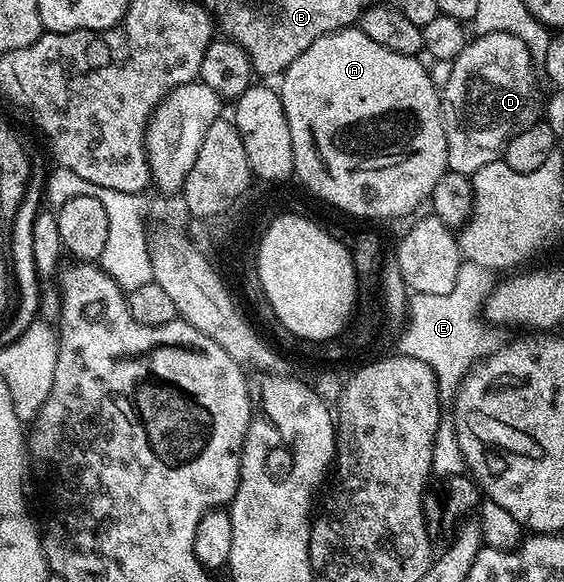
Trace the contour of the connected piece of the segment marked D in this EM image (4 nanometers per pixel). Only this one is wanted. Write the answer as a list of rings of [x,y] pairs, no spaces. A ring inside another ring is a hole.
[[[492,32],[486,36],[470,39],[465,49],[452,61],[449,77],[445,80],[445,88],[440,89],[441,117],[443,118],[443,134],[447,134],[447,162],[449,171],[472,177],[479,166],[487,166],[487,162],[495,162],[505,155],[507,142],[515,138],[527,126],[538,123],[543,112],[543,104],[537,101],[537,76],[533,73],[532,64],[535,58],[527,50],[527,46],[519,39],[506,32]]]

